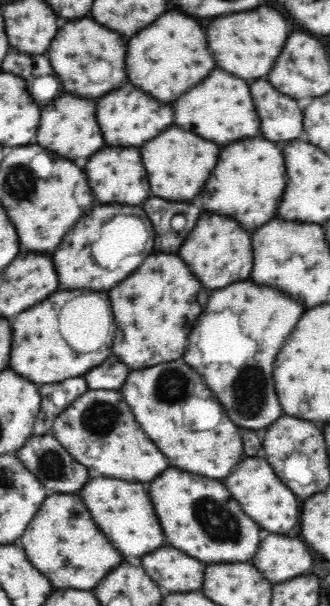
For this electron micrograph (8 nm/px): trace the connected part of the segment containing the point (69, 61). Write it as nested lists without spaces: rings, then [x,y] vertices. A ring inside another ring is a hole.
[[[74,19],[74,21],[68,21],[62,27],[62,31],[58,31],[58,39],[54,39],[54,43],[48,51],[48,57],[52,61],[54,71],[62,77],[64,89],[78,93],[79,97],[96,99],[106,95],[115,87],[120,87],[122,81],[126,79],[126,75],[128,75],[126,49],[128,49],[128,43],[118,31],[108,29],[108,27],[104,27],[104,24],[92,21],[92,19]],[[90,59],[106,59],[112,63],[112,73],[110,73],[108,81],[102,81],[102,83],[88,81],[88,77],[84,75],[84,66],[88,65]]]

